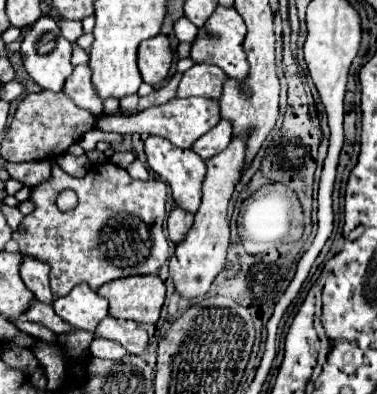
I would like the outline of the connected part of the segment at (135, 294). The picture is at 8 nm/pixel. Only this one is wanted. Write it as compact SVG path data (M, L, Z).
M127 276L103 284L97 294L109 302L113 318L155 324L165 302L165 284L159 276Z

